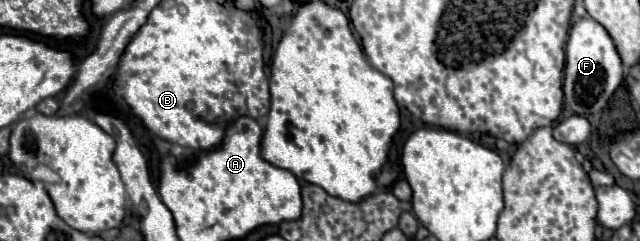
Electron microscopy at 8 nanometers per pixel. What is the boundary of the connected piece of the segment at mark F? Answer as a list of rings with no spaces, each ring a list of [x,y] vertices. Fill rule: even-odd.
[[[592,17],[578,19],[568,37],[566,45],[566,69],[564,69],[564,101],[578,115],[600,113],[616,87],[622,83],[624,65],[616,51],[616,45],[608,31]]]

